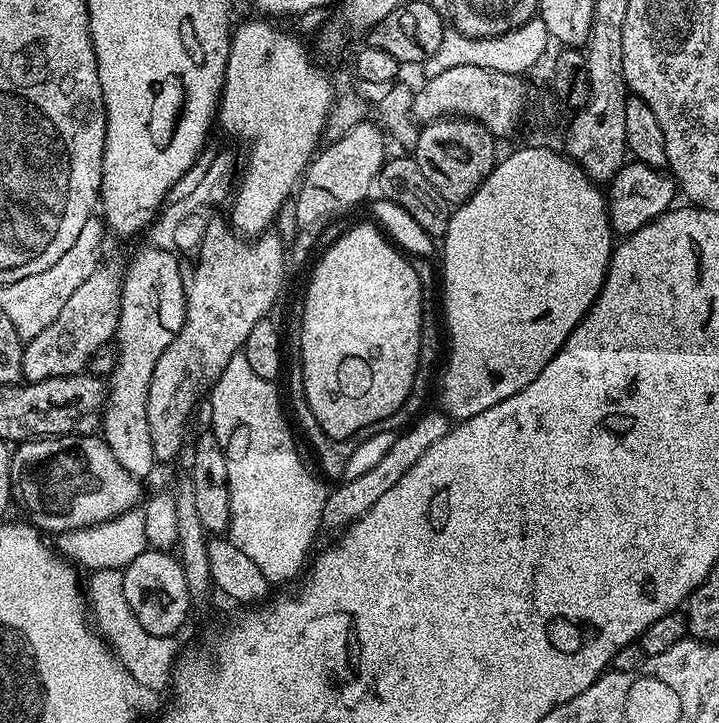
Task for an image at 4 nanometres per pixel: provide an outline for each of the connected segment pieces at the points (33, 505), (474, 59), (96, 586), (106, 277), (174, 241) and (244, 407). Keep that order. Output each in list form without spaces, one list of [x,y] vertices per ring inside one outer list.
[[[93,434],[91,436],[41,436],[39,440],[26,440],[15,445],[12,452],[12,498],[18,505],[24,507],[24,512],[29,521],[41,533],[59,534],[62,532],[69,532],[70,530],[78,530],[79,528],[89,528],[98,522],[106,522],[110,518],[114,518],[123,512],[133,511],[141,503],[140,500],[140,484],[141,481],[137,477],[132,476],[126,470],[122,470],[122,462],[118,462],[118,458],[114,458],[114,450],[110,450],[110,446],[99,435]]]
[[[533,18],[510,30],[501,36],[487,36],[486,38],[474,38],[455,30],[445,31],[442,43],[438,50],[430,54],[422,65],[425,77],[442,74],[442,70],[451,70],[454,66],[486,66],[486,70],[495,72],[527,73],[527,68],[532,68],[544,56],[544,51],[550,45],[550,37],[546,26],[538,18]]]
[[[107,568],[94,570],[86,582],[86,598],[90,603],[90,616],[97,633],[116,653],[120,664],[128,673],[134,675],[140,685],[153,690],[161,690],[169,685],[178,660],[178,640],[171,636],[150,634],[130,609],[126,600],[125,580],[121,569]]]
[[[107,264],[99,266],[80,284],[50,326],[25,343],[21,375],[27,383],[45,381],[50,377],[79,375],[95,352],[113,341],[120,321],[122,270],[114,264]]]
[[[230,150],[218,153],[210,162],[208,168],[203,169],[202,181],[186,198],[167,203],[148,228],[149,243],[158,249],[164,249],[173,254],[180,252],[191,253],[195,251],[205,236],[209,222],[214,218],[215,208],[218,207],[233,191],[238,171],[240,158]]]
[[[239,351],[234,354],[234,358],[230,358],[230,362],[226,362],[226,370],[222,370],[222,374],[210,389],[210,432],[216,436],[224,451],[226,469],[229,471],[228,486],[232,515],[227,531],[238,550],[242,550],[242,554],[247,554],[273,585],[280,584],[288,578],[295,579],[305,567],[313,551],[312,539],[315,538],[316,531],[321,531],[322,528],[324,503],[329,493],[327,487],[323,488],[304,469],[304,464],[296,453],[296,444],[292,441],[292,432],[284,421],[286,408],[282,403],[281,393],[280,396],[276,393],[276,387],[273,381],[258,378],[258,374],[254,374],[250,367],[250,362],[246,362],[243,351]]]

